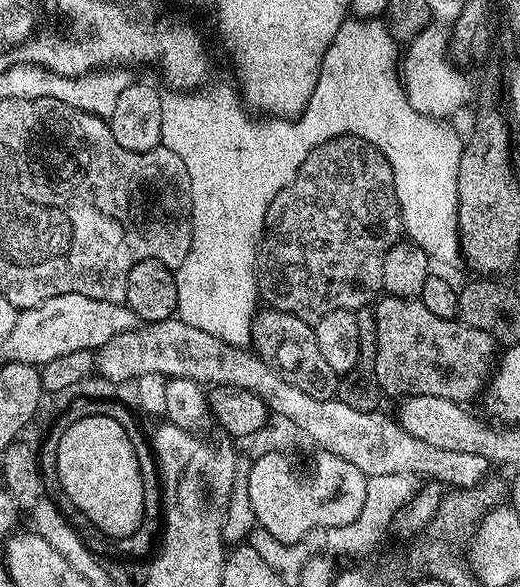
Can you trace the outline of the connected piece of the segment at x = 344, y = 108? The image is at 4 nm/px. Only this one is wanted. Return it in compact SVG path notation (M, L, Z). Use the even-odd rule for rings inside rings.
M348 18L345 19L344 25L336 31L336 36L329 43L328 49L326 50L326 54L321 56L320 58L320 73L318 74L318 86L314 86L312 88L312 93L310 94L310 102L304 106L304 111L299 113L295 118L264 118L264 121L260 120L251 120L248 115L250 115L249 109L245 107L242 103L241 97L238 95L237 89L235 87L232 88L228 84L216 84L213 88L208 88L209 86L201 87L199 90L168 90L163 93L160 97L160 101L162 102L162 134L160 135L160 142L163 147L169 148L170 150L174 150L174 154L178 154L178 158L182 158L182 162L186 162L186 174L190 174L190 190L192 191L192 245L190 246L190 250L186 254L186 258L182 262L182 266L178 269L175 269L176 274L176 289L178 290L178 302L176 303L176 310L179 316L179 319L185 320L187 324L190 326L194 326L198 330L206 330L207 332L212 332L216 336L223 336L225 338L230 338L230 342L234 346L238 346L239 348L248 348L251 345L251 324L252 319L255 317L258 311L258 293L256 290L256 250L260 243L260 237L264 235L264 219L266 218L266 214L268 213L268 207L270 206L270 202L274 202L274 198L287 186L291 180L298 174L298 170L302 166L302 162L306 162L306 158L316 149L318 146L322 146L326 142L330 142L334 138L338 138L339 136L361 136L363 140L366 142L370 142L376 146L376 149L380 151L382 155L384 155L387 160L390 162L390 166L392 167L392 173L394 174L394 190L398 194L398 202L400 203L400 213L402 214L402 222L404 223L404 232L406 233L407 239L411 241L411 243L416 244L422 250L426 250L426 254L428 255L429 261L436 262L436 260L441 260L442 263L448 264L451 260L460 260L462 253L460 250L460 231L458 230L458 166L460 165L460 159L462 158L462 154L464 153L465 141L460 140L460 136L455 132L454 129L451 128L449 121L444 118L437 118L434 116L423 116L422 114L418 114L418 110L414 110L414 106L410 106L410 102L406 98L406 94L404 93L404 86L402 83L402 48L401 45L396 41L395 38L390 34L390 30L388 29L387 23L383 19L359 19L359 18Z

